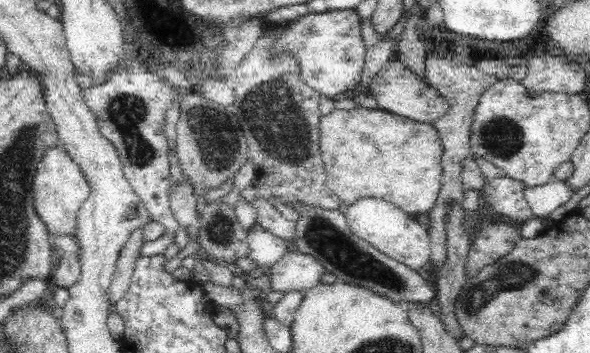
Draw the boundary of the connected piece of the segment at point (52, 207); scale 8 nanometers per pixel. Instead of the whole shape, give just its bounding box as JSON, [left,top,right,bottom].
[33,146,90,236]

